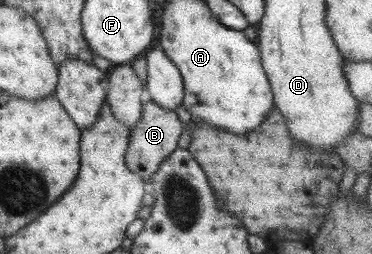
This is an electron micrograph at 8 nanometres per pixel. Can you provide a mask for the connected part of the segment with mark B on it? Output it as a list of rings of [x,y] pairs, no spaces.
[[[151,101],[143,103],[139,121],[130,128],[129,143],[125,155],[123,155],[127,169],[131,173],[137,173],[145,183],[149,181],[153,171],[157,171],[159,163],[177,148],[177,139],[183,131],[184,129],[174,111],[163,109]]]

